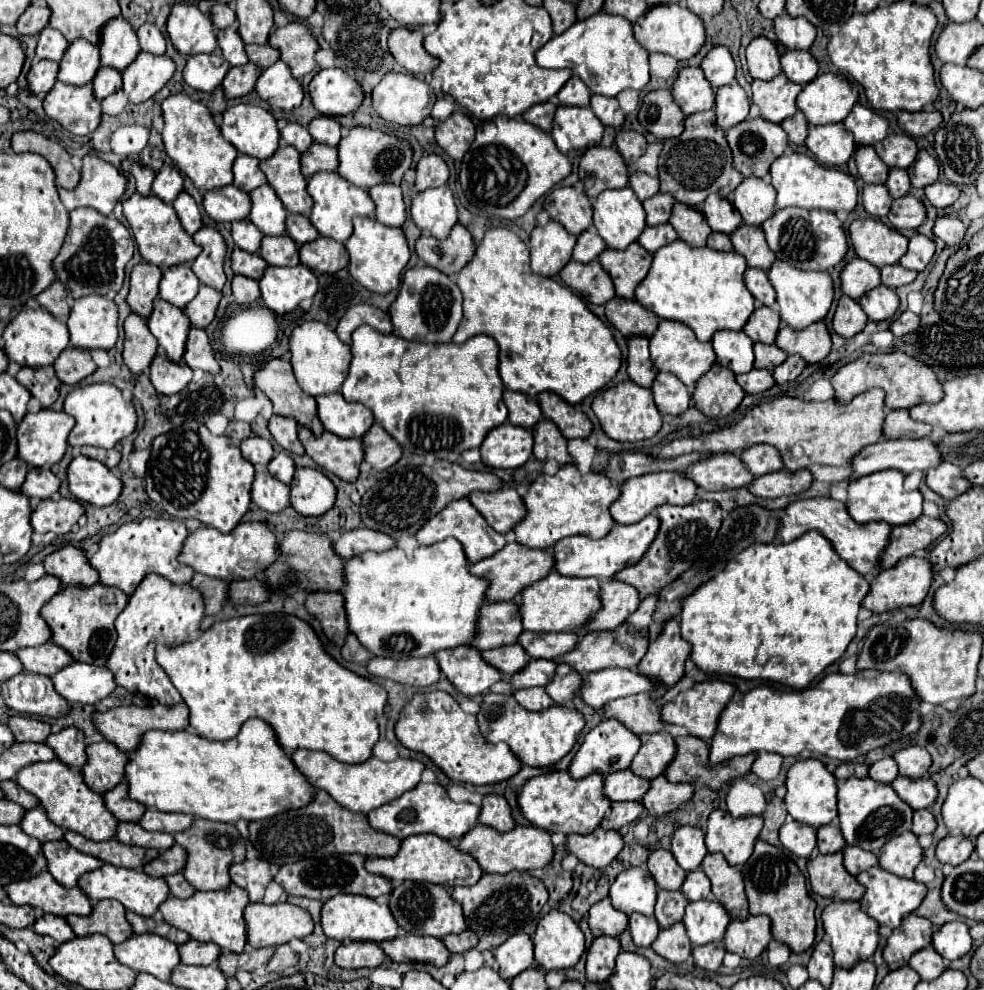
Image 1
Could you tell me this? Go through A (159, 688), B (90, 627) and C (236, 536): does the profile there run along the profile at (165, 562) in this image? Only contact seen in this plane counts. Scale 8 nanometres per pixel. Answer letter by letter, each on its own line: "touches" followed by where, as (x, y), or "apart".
A: touches (163, 577)
B: touches (115, 587)
C: touches (181, 552)

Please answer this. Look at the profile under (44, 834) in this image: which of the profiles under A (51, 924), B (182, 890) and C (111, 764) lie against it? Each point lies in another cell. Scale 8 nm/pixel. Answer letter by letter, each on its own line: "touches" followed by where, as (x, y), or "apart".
A: apart
B: apart
C: apart

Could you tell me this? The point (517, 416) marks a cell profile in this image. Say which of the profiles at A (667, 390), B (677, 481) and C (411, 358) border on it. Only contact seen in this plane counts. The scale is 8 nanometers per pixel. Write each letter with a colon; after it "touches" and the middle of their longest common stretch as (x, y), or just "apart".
A: apart
B: apart
C: touches (505, 404)

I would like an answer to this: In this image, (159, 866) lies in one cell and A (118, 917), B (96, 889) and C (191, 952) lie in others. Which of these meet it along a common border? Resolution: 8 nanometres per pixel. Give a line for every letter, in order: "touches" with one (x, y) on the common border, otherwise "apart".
A: apart
B: touches (150, 875)
C: apart

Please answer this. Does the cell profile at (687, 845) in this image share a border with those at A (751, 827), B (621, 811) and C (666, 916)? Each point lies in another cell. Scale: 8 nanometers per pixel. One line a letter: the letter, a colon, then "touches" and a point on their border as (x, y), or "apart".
A: touches (705, 842)
B: apart
C: apart

